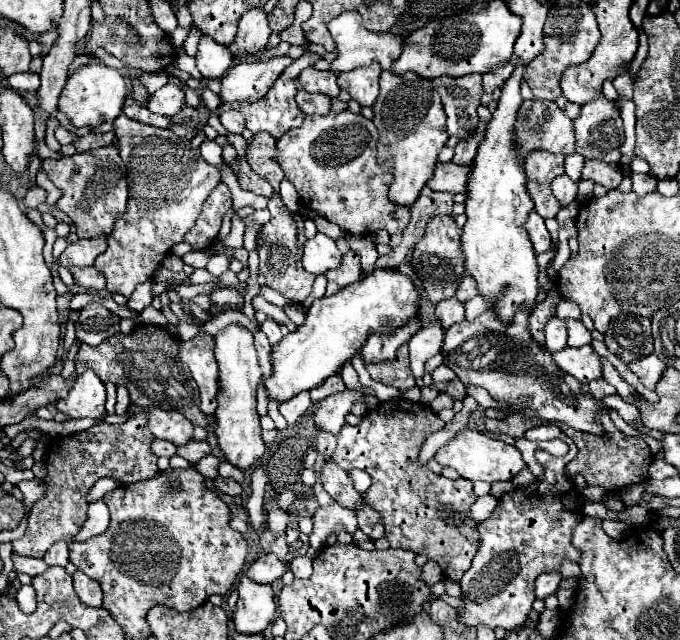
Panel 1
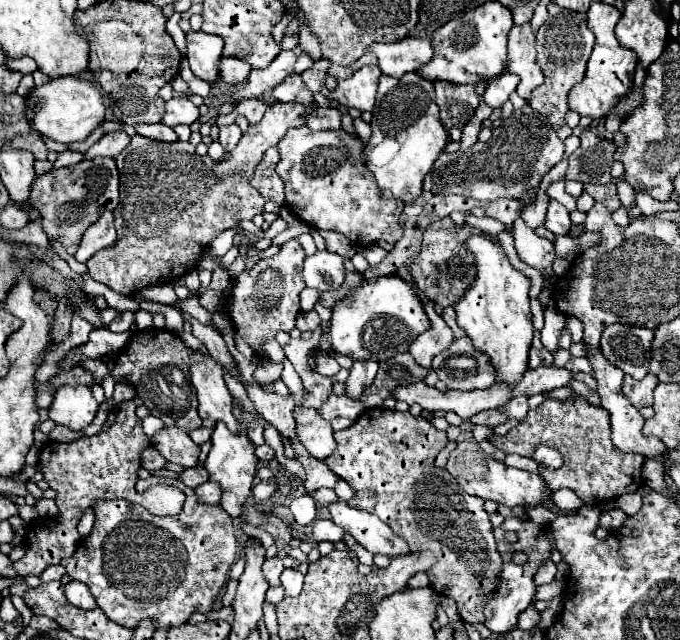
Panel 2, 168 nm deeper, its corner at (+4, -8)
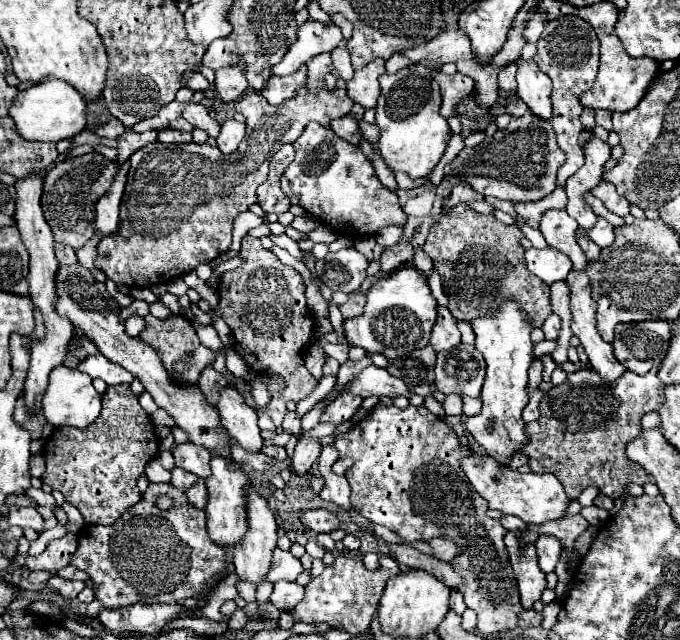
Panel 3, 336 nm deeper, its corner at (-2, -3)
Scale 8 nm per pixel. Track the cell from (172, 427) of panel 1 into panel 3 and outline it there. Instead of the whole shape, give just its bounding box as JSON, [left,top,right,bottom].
[174,442,210,478]

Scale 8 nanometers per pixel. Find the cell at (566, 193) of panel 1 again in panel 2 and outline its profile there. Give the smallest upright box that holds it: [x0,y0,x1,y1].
[544,199,570,233]

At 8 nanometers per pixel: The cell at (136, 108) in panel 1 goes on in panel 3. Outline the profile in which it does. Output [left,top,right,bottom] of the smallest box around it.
[158,128,192,144]

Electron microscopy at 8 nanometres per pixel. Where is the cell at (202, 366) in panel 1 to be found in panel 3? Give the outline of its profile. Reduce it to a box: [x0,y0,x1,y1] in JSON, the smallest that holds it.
[216,386,264,452]

